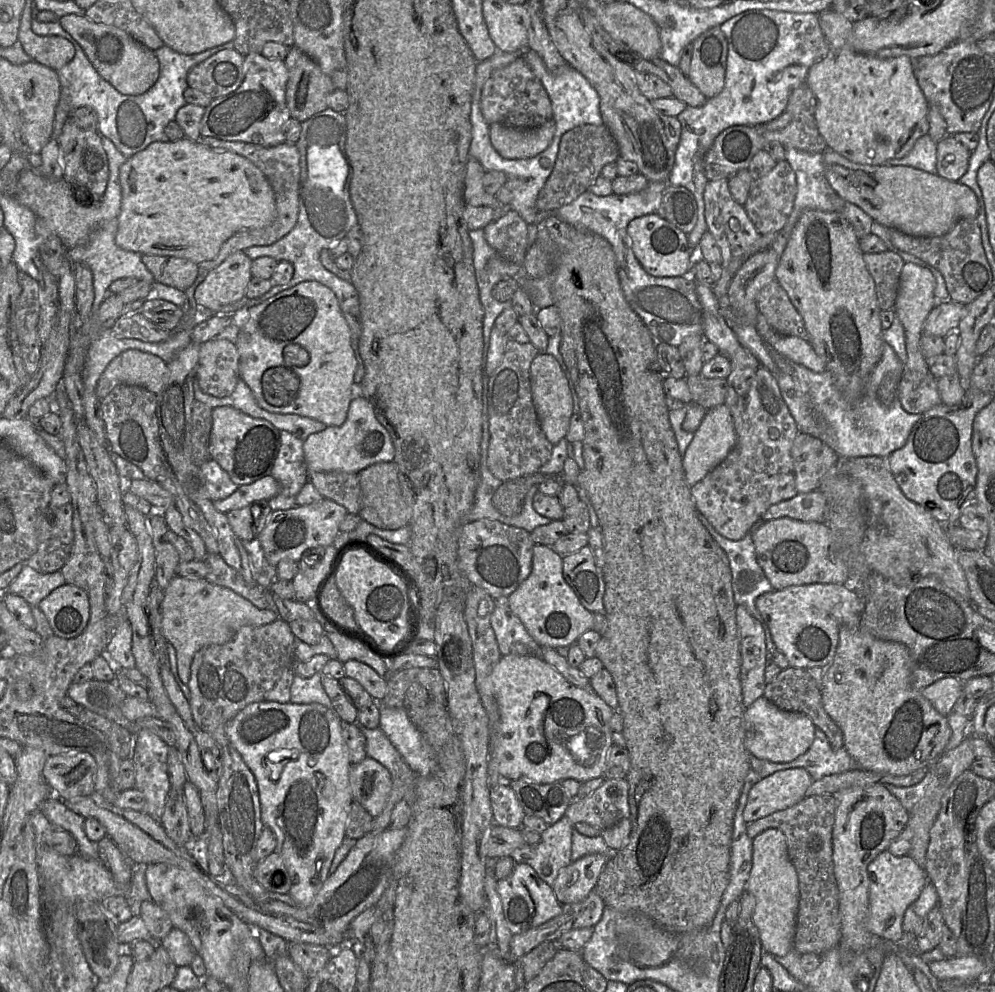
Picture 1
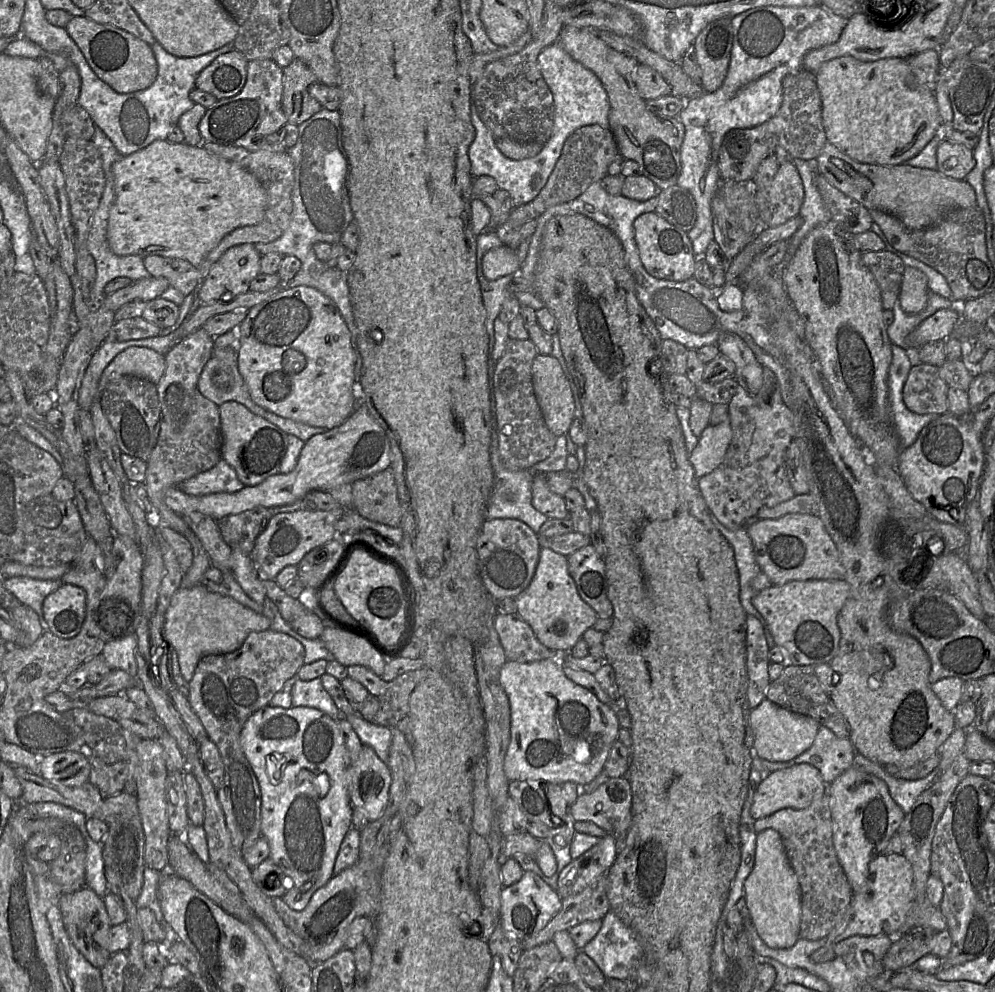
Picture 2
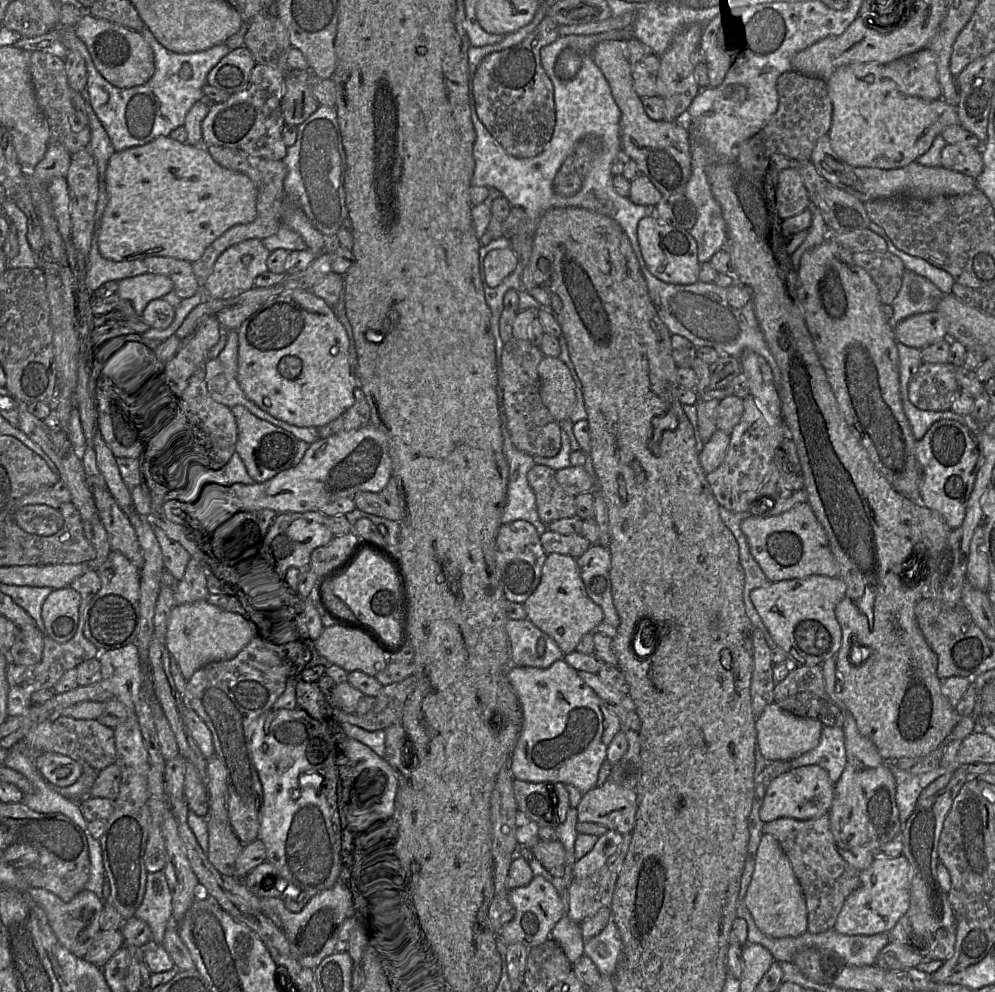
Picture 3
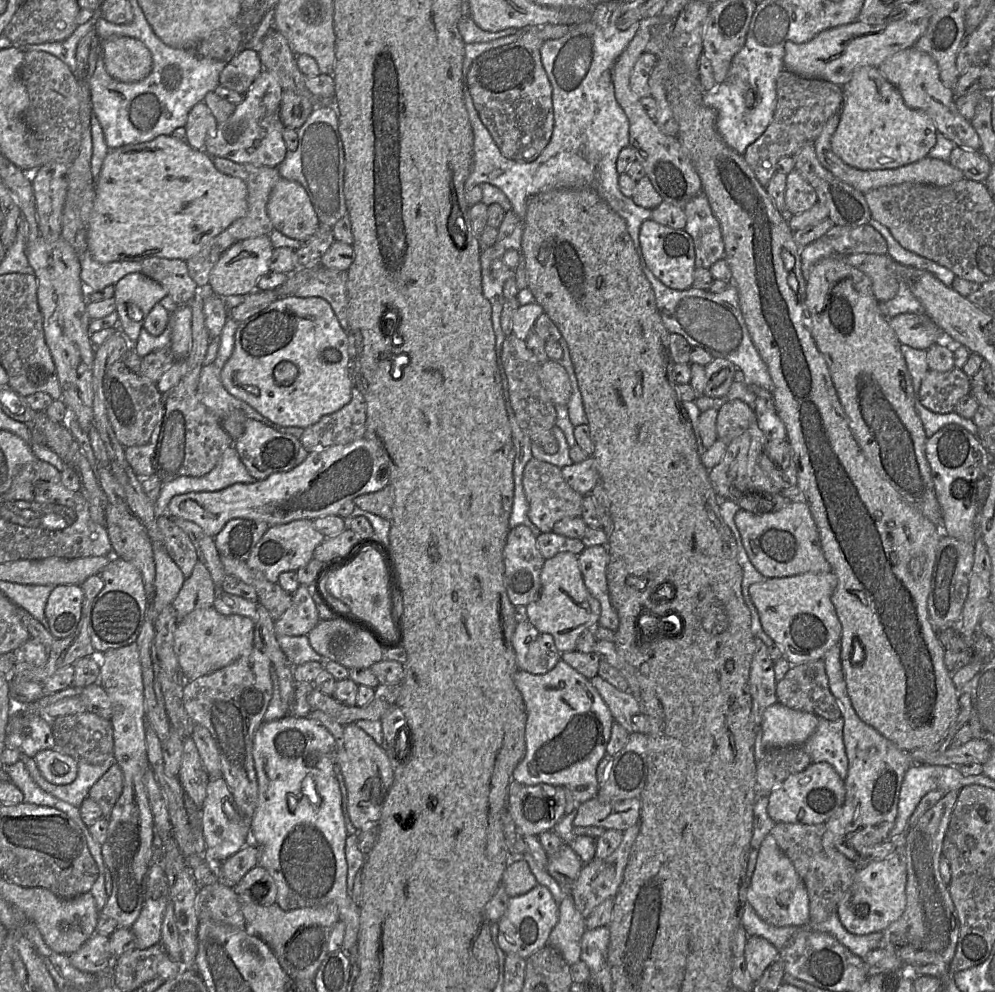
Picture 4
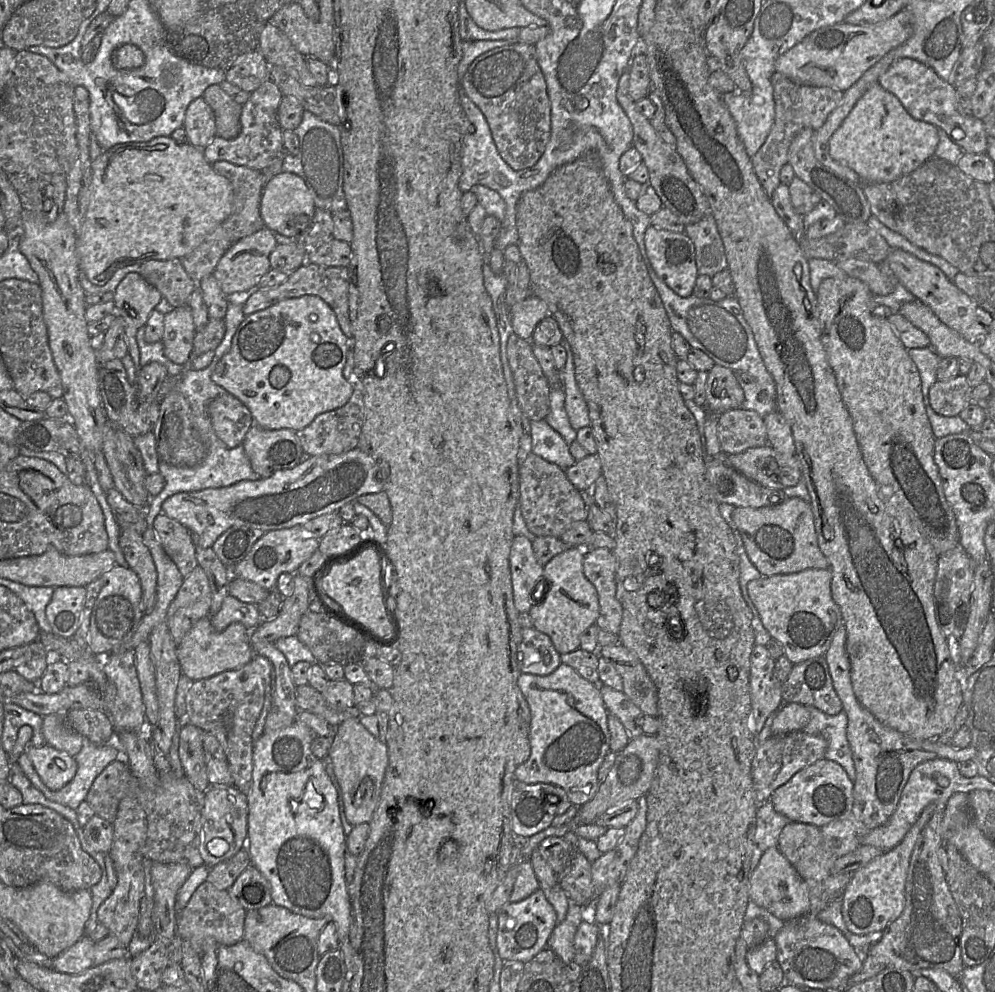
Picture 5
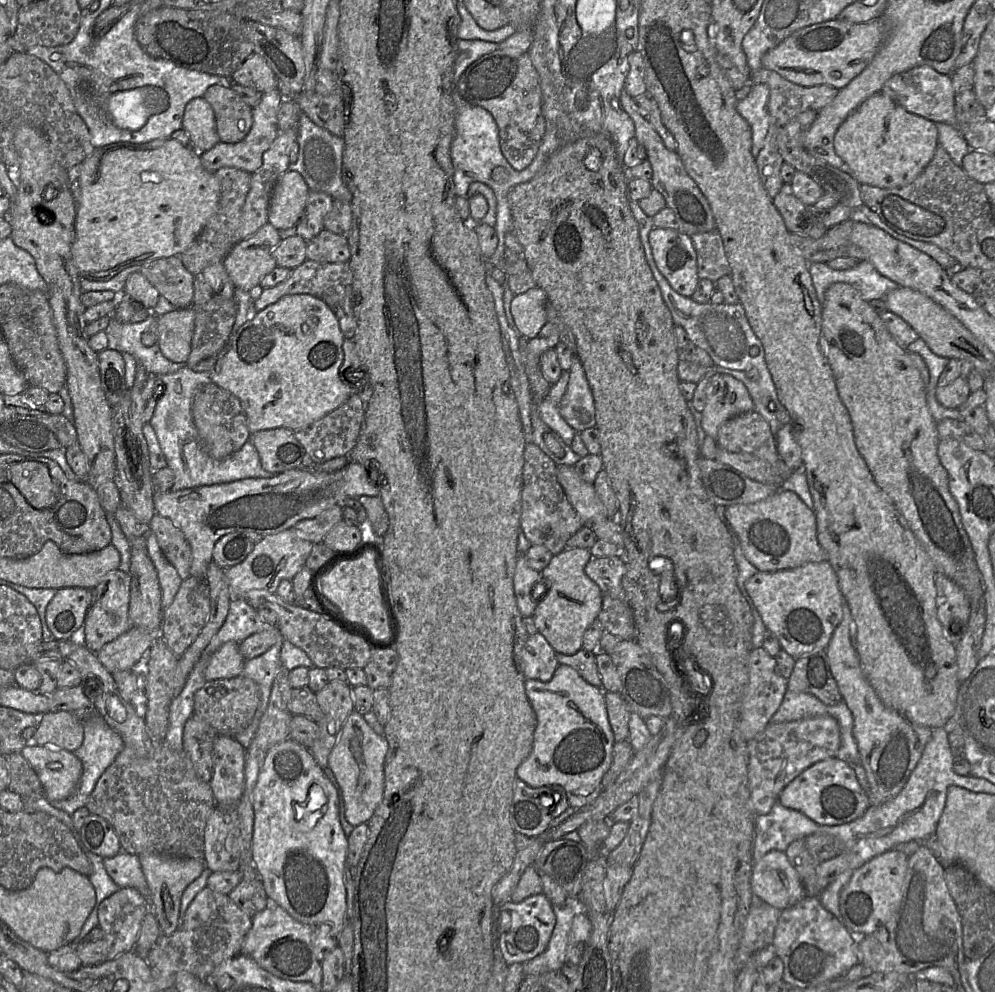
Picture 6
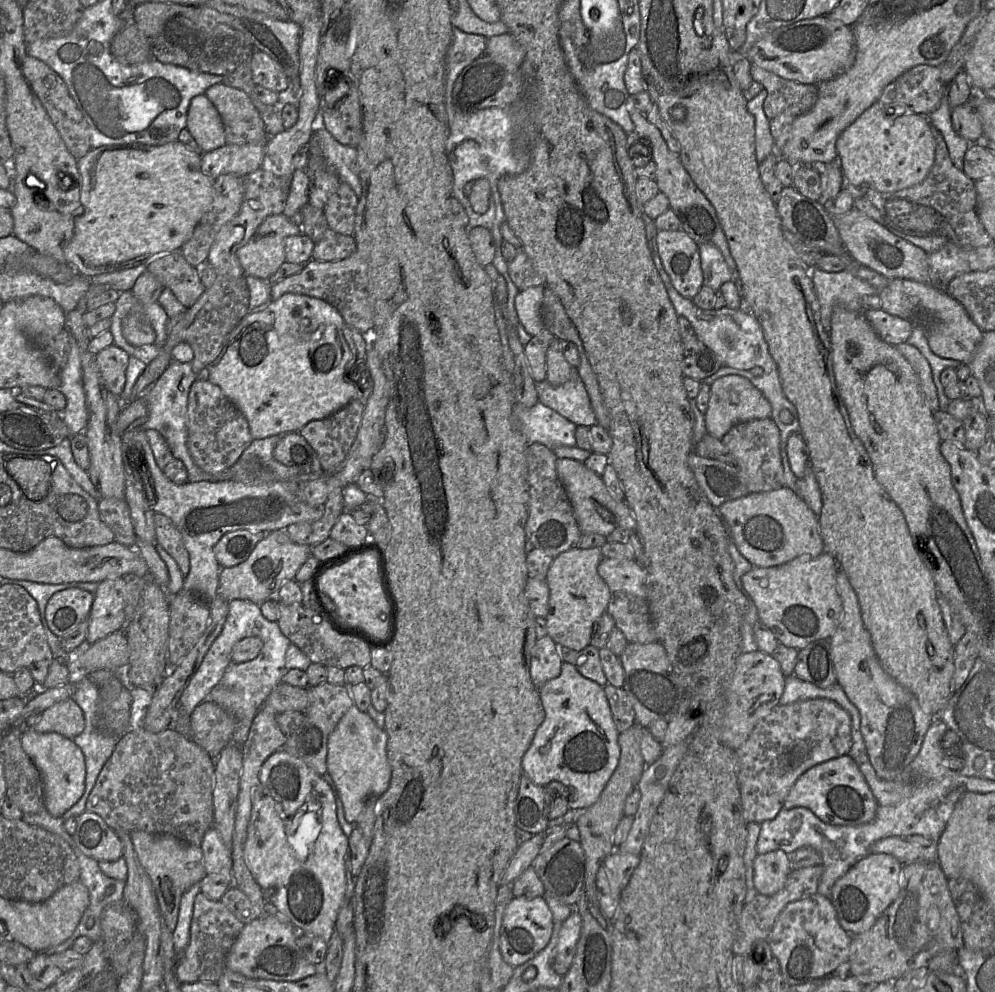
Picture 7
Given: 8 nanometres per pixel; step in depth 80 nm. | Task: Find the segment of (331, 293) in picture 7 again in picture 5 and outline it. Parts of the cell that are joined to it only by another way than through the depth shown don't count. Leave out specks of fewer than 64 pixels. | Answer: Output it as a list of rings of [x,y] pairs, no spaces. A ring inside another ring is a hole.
[[[304,263],[291,272],[285,282],[270,288],[254,289],[243,306],[243,313],[247,317],[255,312],[264,310],[282,300],[299,298],[302,296],[318,296],[334,311],[343,334],[352,339],[352,328],[349,317],[349,270],[347,267],[319,266]]]

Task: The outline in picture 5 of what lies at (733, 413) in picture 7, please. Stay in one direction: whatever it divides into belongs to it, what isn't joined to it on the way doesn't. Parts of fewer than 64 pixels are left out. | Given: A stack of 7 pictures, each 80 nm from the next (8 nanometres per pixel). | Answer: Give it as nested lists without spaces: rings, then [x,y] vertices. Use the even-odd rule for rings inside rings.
[[[715,364],[707,374],[705,408],[711,414],[742,408],[744,391],[731,369]]]

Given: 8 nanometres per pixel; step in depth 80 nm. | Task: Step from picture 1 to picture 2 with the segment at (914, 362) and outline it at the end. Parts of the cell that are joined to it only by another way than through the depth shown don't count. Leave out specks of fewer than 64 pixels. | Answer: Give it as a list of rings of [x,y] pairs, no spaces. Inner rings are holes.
[[[906,266],[898,295],[902,310],[907,314],[919,313],[926,306],[928,293],[926,275],[917,268]]]

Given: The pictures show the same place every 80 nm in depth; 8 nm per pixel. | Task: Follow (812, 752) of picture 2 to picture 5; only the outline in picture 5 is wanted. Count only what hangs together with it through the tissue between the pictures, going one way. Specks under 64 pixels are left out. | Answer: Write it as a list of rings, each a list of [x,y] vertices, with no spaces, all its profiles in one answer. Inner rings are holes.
[[[809,707],[809,713],[810,720],[803,731],[823,736],[827,741],[824,758],[841,765],[854,782],[856,770],[846,735],[846,713],[842,710],[836,715],[828,715],[814,707]]]

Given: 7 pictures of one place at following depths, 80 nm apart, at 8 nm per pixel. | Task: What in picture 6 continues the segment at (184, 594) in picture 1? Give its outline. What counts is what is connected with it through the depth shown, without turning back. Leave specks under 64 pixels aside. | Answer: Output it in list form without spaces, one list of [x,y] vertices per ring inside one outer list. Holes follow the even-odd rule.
[[[233,641],[226,642],[214,652],[205,669],[206,681],[229,679],[241,675],[246,659],[239,650],[239,644]]]

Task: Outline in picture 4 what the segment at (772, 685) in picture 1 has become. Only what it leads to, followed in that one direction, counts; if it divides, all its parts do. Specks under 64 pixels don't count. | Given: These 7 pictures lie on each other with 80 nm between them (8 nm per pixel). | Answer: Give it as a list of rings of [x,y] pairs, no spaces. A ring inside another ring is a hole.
[[[824,659],[792,665],[784,678],[777,682],[777,702],[791,709],[808,712],[830,721],[842,717],[841,707],[830,691]]]

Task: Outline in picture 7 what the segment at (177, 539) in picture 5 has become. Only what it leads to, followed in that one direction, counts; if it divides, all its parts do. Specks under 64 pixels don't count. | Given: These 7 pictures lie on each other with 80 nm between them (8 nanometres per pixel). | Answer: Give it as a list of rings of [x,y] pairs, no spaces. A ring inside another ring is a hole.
[[[163,514],[154,515],[156,543],[178,564],[183,576],[190,571],[190,557],[180,531],[171,519]]]

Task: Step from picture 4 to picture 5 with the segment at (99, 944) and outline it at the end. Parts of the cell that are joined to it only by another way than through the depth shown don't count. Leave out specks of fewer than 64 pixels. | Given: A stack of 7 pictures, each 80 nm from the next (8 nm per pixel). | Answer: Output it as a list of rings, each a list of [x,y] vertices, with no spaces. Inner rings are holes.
[[[83,936],[71,947],[52,959],[51,968],[60,973],[79,974],[94,966],[95,942],[88,936]]]

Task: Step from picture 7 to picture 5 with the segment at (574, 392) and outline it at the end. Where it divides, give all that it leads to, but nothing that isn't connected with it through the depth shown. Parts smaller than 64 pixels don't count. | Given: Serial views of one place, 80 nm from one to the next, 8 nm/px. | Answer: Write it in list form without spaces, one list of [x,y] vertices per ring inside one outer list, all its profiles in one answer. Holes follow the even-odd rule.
[[[563,343],[566,348],[567,360],[565,366],[561,372],[562,387],[565,391],[565,409],[572,428],[577,431],[583,427],[591,425],[589,417],[589,409],[587,403],[578,387],[575,377],[574,357],[572,355],[570,347],[567,343]]]

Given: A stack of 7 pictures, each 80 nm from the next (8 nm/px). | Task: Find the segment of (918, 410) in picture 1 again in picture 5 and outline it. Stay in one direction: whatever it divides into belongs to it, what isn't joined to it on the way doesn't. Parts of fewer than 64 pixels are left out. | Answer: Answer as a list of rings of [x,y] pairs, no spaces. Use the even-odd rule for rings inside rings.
[[[967,375],[947,381],[936,381],[929,389],[928,401],[939,415],[957,416],[971,401],[972,387]]]

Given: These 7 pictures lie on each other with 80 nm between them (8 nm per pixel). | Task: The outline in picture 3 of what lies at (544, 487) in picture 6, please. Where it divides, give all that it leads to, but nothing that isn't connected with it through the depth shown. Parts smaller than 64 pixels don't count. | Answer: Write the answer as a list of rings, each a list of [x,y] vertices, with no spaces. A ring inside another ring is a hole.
[[[535,464],[527,473],[527,480],[535,494],[537,512],[546,524],[576,515],[575,497],[567,494],[557,482],[556,471]]]

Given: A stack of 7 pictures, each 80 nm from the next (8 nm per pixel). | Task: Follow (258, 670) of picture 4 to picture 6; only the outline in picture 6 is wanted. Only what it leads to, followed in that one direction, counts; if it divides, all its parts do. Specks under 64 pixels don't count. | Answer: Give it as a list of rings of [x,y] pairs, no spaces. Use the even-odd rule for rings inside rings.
[[[245,676],[207,681],[194,695],[194,712],[219,735],[235,737],[251,723],[259,704],[257,684]]]

